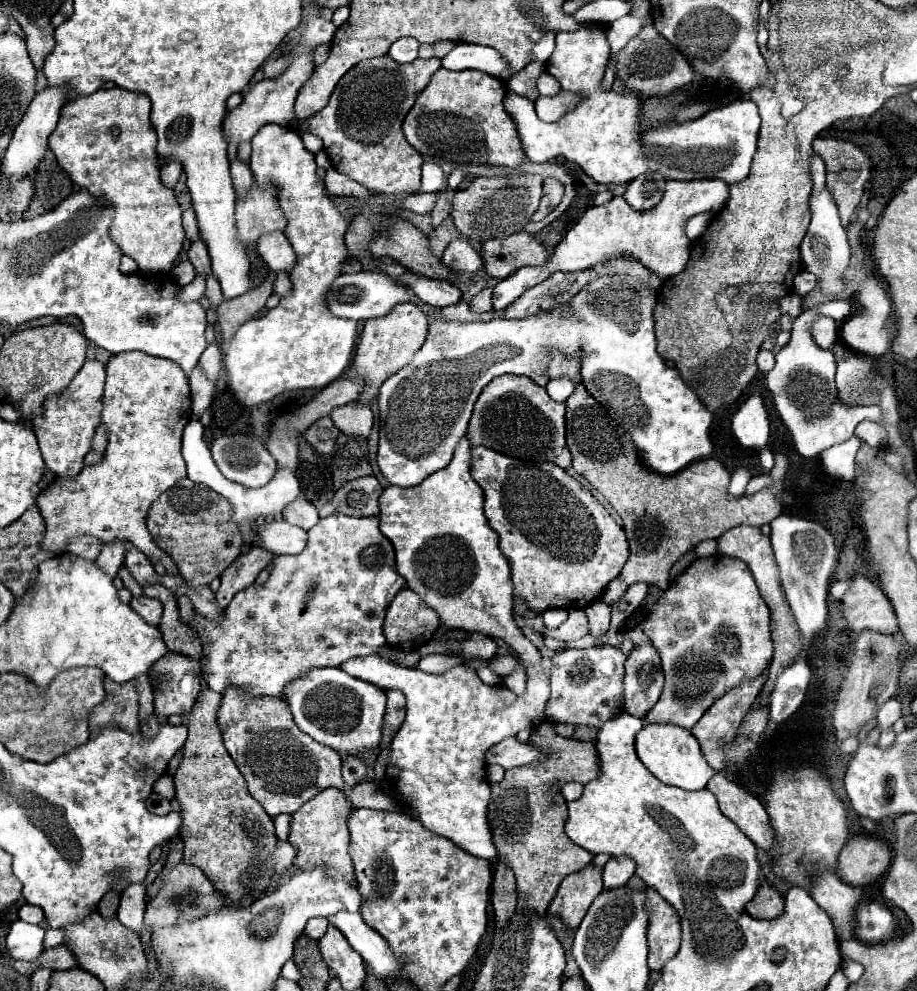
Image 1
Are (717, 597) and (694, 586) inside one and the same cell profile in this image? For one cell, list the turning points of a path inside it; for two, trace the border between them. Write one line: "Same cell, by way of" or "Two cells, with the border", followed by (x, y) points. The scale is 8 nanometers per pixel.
Same cell, by way of (709, 587)

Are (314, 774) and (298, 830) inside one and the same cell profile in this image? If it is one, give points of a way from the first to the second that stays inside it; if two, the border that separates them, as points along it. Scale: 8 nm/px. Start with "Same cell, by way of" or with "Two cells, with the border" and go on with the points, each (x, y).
Two cells, with the border (290, 814), (296, 813), (297, 809), (300, 809), (309, 799), (316, 797), (323, 789), (340, 789), (341, 793), (344, 793), (348, 800)

